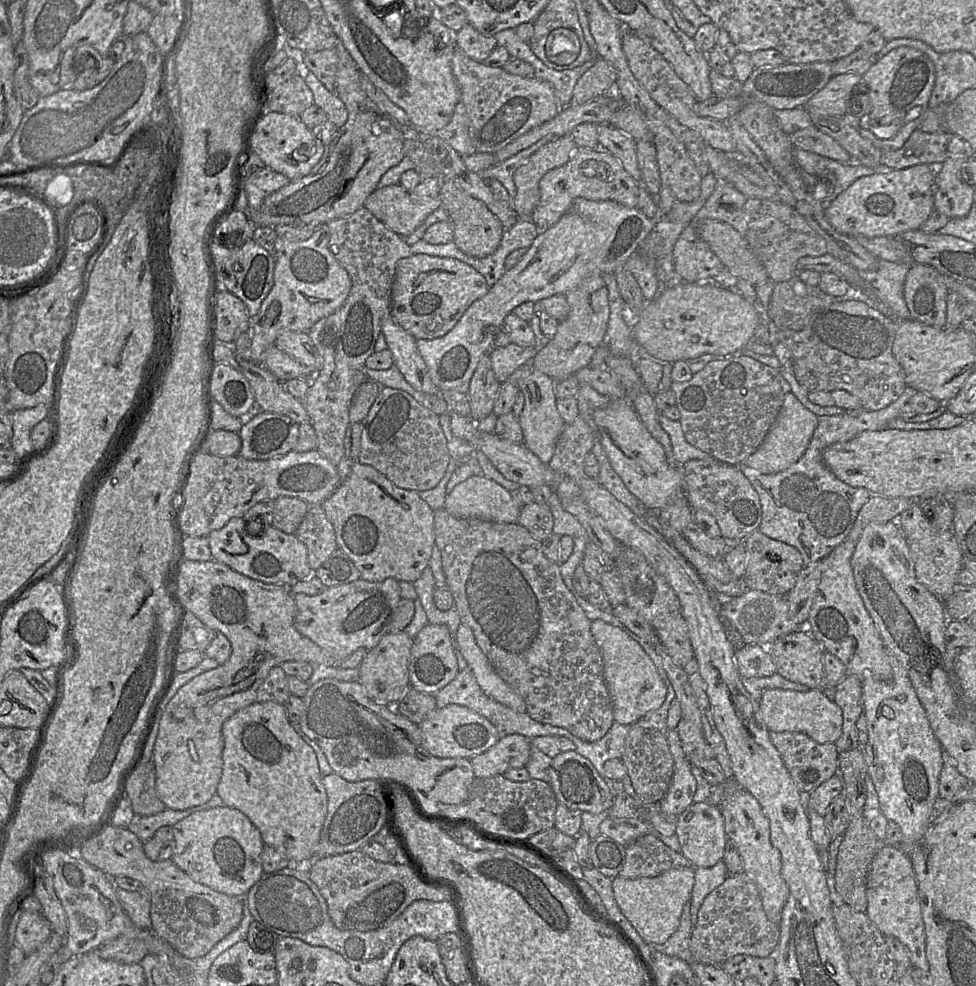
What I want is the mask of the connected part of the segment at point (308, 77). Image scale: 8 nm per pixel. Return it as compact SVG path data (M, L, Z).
M300 67L298 74L304 78L313 93L314 105L323 109L328 115L328 120L338 129L342 128L348 118L348 112L342 100L336 93L329 91L313 73L304 71Z

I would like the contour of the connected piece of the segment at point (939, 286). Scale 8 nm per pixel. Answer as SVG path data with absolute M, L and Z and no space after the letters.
M912 264L903 294L910 318L938 329L945 328L947 289L944 278L934 268Z

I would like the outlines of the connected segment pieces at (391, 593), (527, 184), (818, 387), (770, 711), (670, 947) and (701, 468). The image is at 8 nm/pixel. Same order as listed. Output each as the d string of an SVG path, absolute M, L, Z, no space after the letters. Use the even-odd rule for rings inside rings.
M387 578L370 582L358 579L348 584L331 586L317 595L294 594L297 608L294 618L296 630L325 650L335 659L342 660L359 648L370 650L387 633L387 626L401 599L399 581Z
M572 136L556 137L533 153L514 173L516 196L512 208L520 218L530 218L539 202L539 182L550 170L566 164L578 146Z
M849 297L816 309L800 331L788 328L779 330L779 341L790 349L794 376L809 393L844 390L855 396L865 410L878 411L897 400L907 387L904 371L892 352L897 322L865 302Z
M767 689L759 701L759 710L761 720L769 731L801 732L820 744L835 743L842 734L842 710L823 689L809 689L806 692Z
M688 901L680 916L680 923L677 930L662 944L649 944L654 950L668 956L677 957L689 964L699 964L694 961L690 951L690 937L692 933L692 922L690 902Z
M712 457L704 460L690 460L682 466L684 489L691 508L704 510L712 515L720 528L721 536L727 541L744 541L748 535L758 530L762 518L759 496L740 466L728 465Z

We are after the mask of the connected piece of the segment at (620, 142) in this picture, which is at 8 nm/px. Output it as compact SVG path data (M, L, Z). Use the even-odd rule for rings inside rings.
M609 123L598 125L598 142L604 151L619 160L623 168L637 181L642 182L638 166L636 142Z

